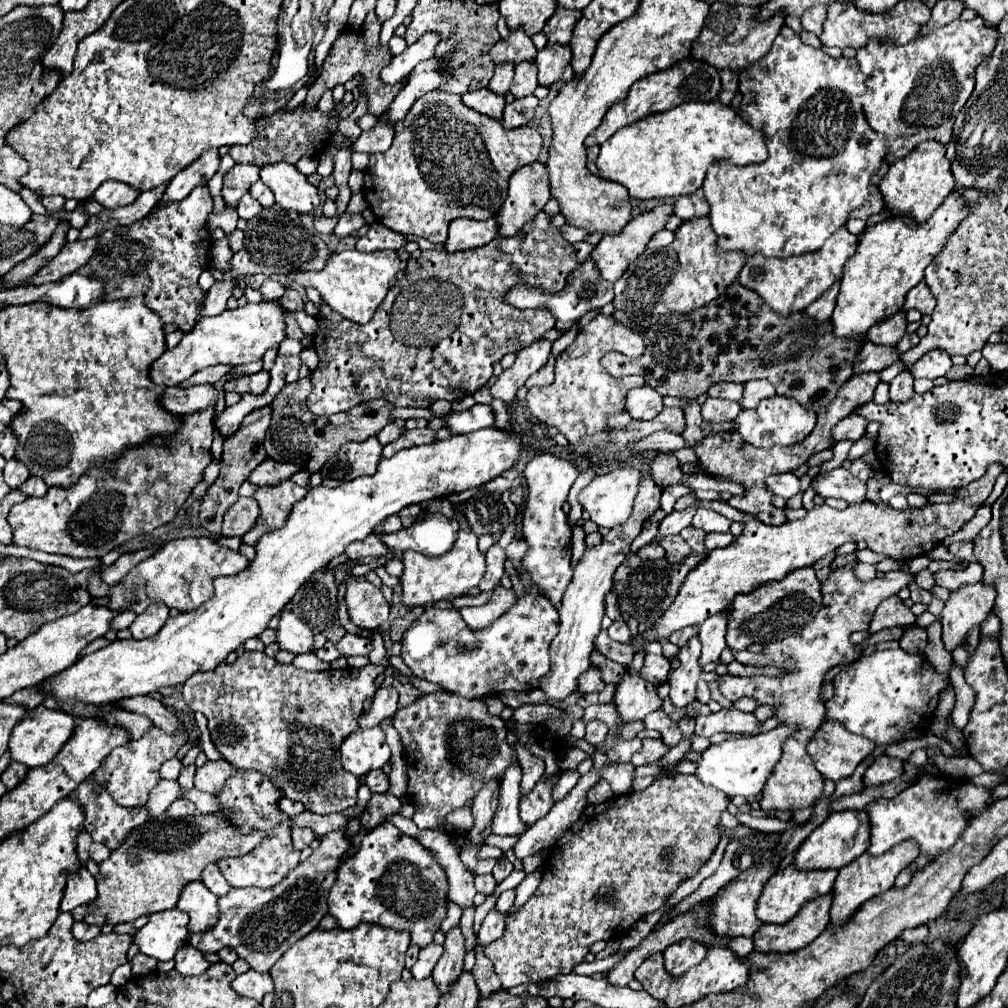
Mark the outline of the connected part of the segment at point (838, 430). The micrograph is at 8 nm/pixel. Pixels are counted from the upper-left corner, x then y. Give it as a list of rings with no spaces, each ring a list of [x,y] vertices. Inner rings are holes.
[[[852,413],[852,415],[844,417],[844,419],[834,427],[832,437],[834,437],[834,441],[840,441],[840,439],[852,439],[852,441],[856,441],[856,439],[860,439],[860,437],[866,433],[868,423],[870,423],[870,421],[864,419],[862,415]]]

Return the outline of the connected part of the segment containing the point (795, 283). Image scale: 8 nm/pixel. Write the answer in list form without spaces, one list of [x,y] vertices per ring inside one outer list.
[[[840,227],[822,249],[814,253],[804,253],[788,259],[766,259],[762,255],[746,257],[746,265],[742,267],[738,281],[740,285],[756,291],[768,307],[772,307],[780,315],[790,315],[804,311],[810,303],[814,303],[824,291],[828,291],[836,281],[842,279],[842,269],[848,259],[856,253],[858,237],[848,233],[846,227]]]

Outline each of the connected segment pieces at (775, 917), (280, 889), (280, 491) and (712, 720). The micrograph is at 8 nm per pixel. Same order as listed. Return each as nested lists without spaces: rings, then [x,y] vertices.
[[[788,865],[784,871],[778,871],[776,875],[772,875],[766,885],[764,891],[758,899],[758,907],[756,907],[756,915],[758,919],[762,919],[764,923],[776,923],[776,925],[784,925],[788,923],[802,905],[806,905],[812,899],[818,899],[822,895],[828,895],[834,887],[838,871],[836,869],[828,869],[828,871],[798,871],[792,865]]]
[[[332,831],[332,833],[324,835],[322,841],[320,841],[320,845],[318,845],[318,849],[304,863],[300,863],[296,869],[292,869],[288,873],[288,877],[282,883],[278,883],[276,887],[266,889],[266,891],[264,889],[256,889],[256,887],[250,887],[250,889],[232,889],[228,895],[220,897],[218,899],[218,907],[220,907],[220,919],[218,919],[218,923],[210,931],[190,935],[190,945],[196,947],[196,949],[200,949],[200,951],[220,951],[222,947],[232,947],[238,953],[238,957],[242,957],[254,971],[260,971],[260,973],[270,971],[270,967],[284,955],[284,951],[288,947],[292,947],[298,939],[302,939],[310,931],[314,931],[318,927],[320,919],[328,913],[326,899],[328,899],[330,887],[332,887],[332,883],[336,879],[338,859],[350,847],[350,841],[344,839],[344,835],[344,831]]]
[[[292,479],[278,483],[274,487],[258,487],[254,493],[254,499],[260,505],[260,523],[256,523],[256,527],[266,529],[266,531],[256,531],[254,527],[252,531],[248,531],[248,535],[242,537],[242,541],[248,545],[256,545],[264,533],[276,531],[282,525],[286,525],[286,519],[294,503],[300,501],[306,495],[306,491],[308,489],[298,487]]]
[[[736,707],[722,709],[718,713],[712,713],[708,717],[696,717],[696,735],[712,737],[714,733],[754,733],[762,727],[762,723],[756,719],[754,713],[738,711]]]

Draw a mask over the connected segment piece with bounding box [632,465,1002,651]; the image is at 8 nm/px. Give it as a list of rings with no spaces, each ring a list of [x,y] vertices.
[[[992,465],[984,473],[984,477],[972,481],[964,489],[958,489],[956,493],[958,499],[952,503],[942,503],[942,505],[928,503],[922,509],[906,509],[906,511],[896,511],[890,505],[874,503],[874,501],[866,501],[860,505],[854,503],[844,511],[832,509],[828,505],[818,505],[812,511],[808,511],[804,519],[786,521],[784,525],[778,527],[764,525],[758,519],[752,519],[750,515],[730,507],[724,501],[698,500],[690,495],[680,497],[674,509],[684,509],[696,504],[698,508],[713,510],[733,522],[741,523],[744,525],[744,533],[736,537],[736,541],[732,541],[728,547],[710,551],[710,555],[702,559],[700,565],[688,573],[670,609],[664,611],[664,615],[660,615],[648,631],[638,633],[632,639],[632,645],[636,647],[636,651],[646,651],[646,645],[652,641],[668,639],[674,631],[690,625],[702,625],[706,617],[726,611],[738,593],[750,593],[768,581],[784,579],[784,575],[796,569],[812,567],[826,553],[832,553],[836,547],[848,543],[850,539],[856,543],[866,541],[868,549],[876,553],[884,553],[886,557],[902,563],[926,555],[938,543],[942,543],[946,537],[956,533],[964,523],[968,523],[974,517],[978,505],[982,505],[984,499],[990,495],[994,481],[1000,473],[1002,467]]]

